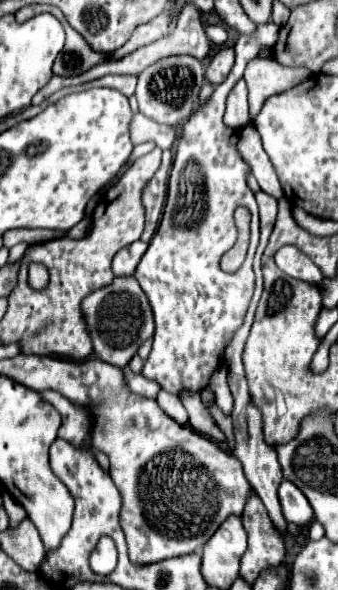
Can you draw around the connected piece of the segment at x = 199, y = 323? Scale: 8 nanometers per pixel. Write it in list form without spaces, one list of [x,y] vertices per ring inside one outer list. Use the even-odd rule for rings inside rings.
[[[258,25],[254,33],[240,35],[236,41],[236,63],[228,77],[214,87],[212,97],[192,113],[178,139],[174,167],[170,175],[168,199],[160,227],[156,229],[148,251],[140,259],[134,277],[148,295],[154,311],[156,333],[142,375],[156,381],[164,391],[182,397],[182,393],[200,393],[206,389],[212,373],[220,367],[224,349],[232,335],[242,327],[254,293],[252,259],[260,239],[258,205],[254,193],[246,185],[246,163],[238,157],[234,143],[236,131],[222,123],[224,103],[230,89],[242,79],[244,67],[254,59],[266,43],[276,43],[278,25]],[[238,205],[246,205],[252,213],[252,237],[246,261],[236,273],[220,269],[220,257],[236,241],[236,225],[232,213]]]

